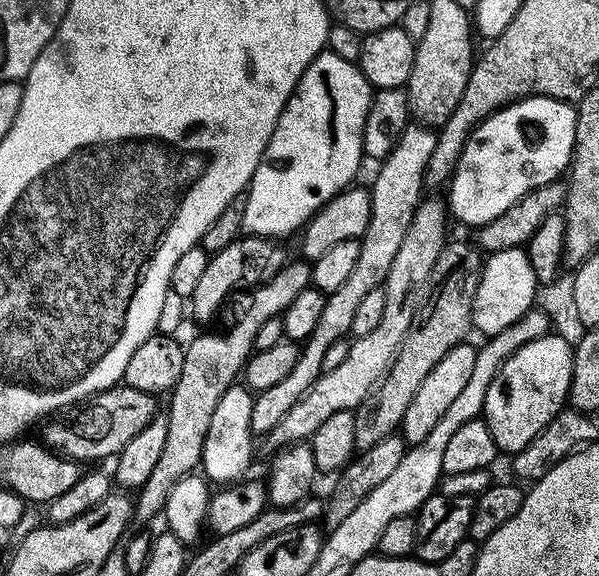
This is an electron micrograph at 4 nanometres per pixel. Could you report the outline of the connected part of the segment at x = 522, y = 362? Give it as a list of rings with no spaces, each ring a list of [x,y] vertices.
[[[550,333],[520,347],[499,369],[491,381],[491,389],[487,389],[483,412],[498,452],[522,451],[566,406],[573,372],[573,348],[574,344],[563,336]]]

